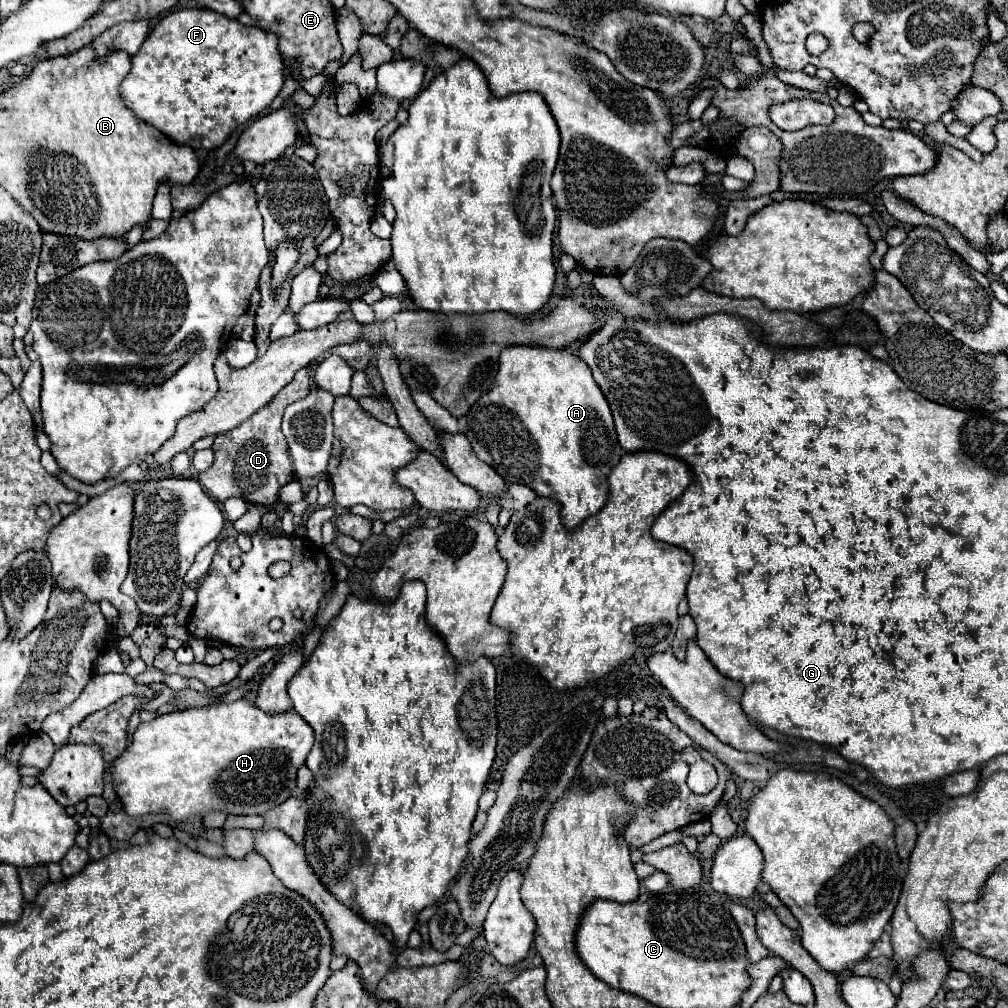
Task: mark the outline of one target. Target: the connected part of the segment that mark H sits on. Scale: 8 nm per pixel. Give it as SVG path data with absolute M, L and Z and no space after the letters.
M240 698L236 702L222 702L222 704L212 704L212 706L202 706L202 708L188 708L182 712L170 712L170 714L162 714L156 716L150 722L142 722L136 732L134 732L134 740L128 746L128 750L124 750L124 754L120 758L116 758L112 762L110 768L110 776L112 782L116 784L116 792L124 804L124 810L132 816L144 816L144 814L156 814L156 812L164 812L168 816L172 816L174 820L190 820L194 816L204 816L206 812L218 812L224 810L226 814L266 814L270 808L276 808L278 804L282 804L284 800L290 798L292 792L296 792L296 772L300 766L306 764L306 756L314 746L314 732L312 728L292 710L292 712L282 712L282 716L270 716L266 712L262 712L254 702Z

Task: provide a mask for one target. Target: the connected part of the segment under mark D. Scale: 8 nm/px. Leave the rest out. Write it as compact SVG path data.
M310 366L302 368L294 376L294 382L284 386L264 408L260 408L256 414L252 414L234 430L224 432L214 440L212 448L216 452L216 460L206 472L198 474L198 482L216 502L222 504L232 496L238 496L250 504L274 504L280 500L282 486L294 480L294 466L288 454L286 438L280 430L280 422L284 408L288 404L308 396L310 376L312 376Z

